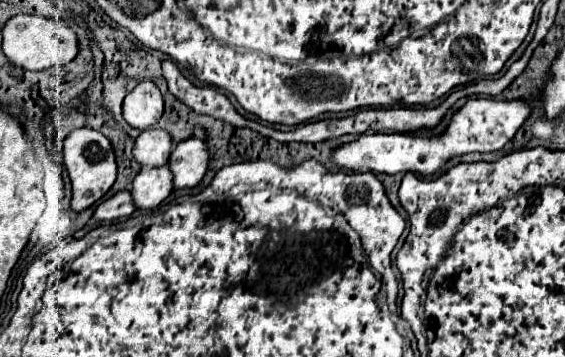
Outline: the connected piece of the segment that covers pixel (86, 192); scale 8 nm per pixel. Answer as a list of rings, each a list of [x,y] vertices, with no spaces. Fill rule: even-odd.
[[[82,127],[72,131],[66,141],[64,141],[64,165],[68,169],[70,181],[72,181],[72,209],[76,213],[88,209],[96,201],[100,201],[110,187],[116,181],[116,155],[110,145],[110,141],[100,133],[90,127]]]

